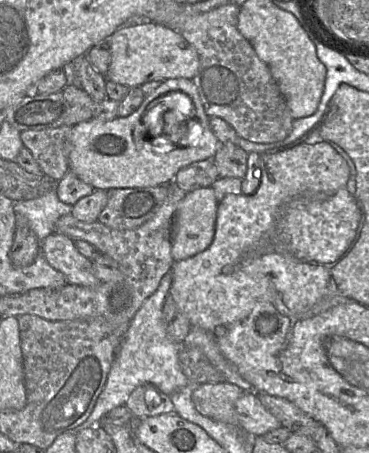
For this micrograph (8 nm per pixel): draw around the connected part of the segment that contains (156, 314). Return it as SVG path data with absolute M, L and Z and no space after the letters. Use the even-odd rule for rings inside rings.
M168 273L162 278L157 290L145 300L135 313L95 408L88 420L77 428L78 430L99 425L109 411L126 405L129 396L138 386L152 384L165 394L170 395L190 382L180 367L178 359L180 343L173 342L168 338L167 323L163 315L163 307L171 284L172 275Z

